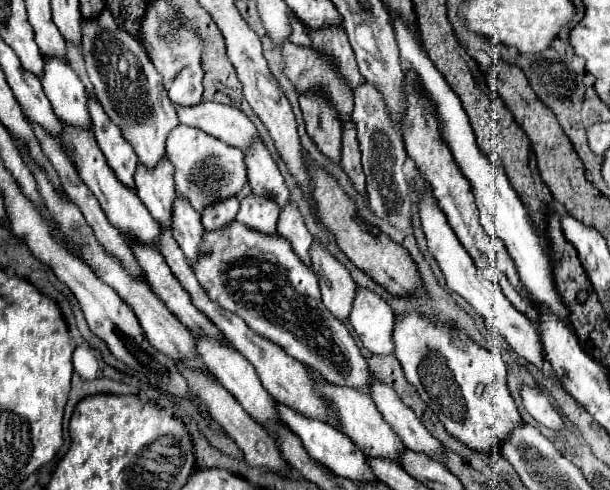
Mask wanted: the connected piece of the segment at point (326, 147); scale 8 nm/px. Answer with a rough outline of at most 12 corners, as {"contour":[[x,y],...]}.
{"contour":[[299,94],[307,134],[339,164],[341,124],[335,108],[315,94]]}

